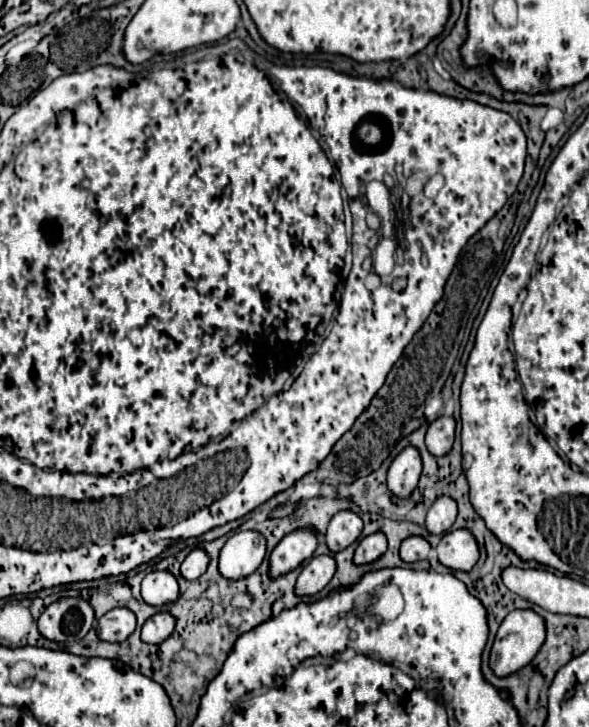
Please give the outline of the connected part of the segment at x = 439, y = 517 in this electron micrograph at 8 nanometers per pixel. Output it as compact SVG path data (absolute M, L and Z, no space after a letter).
M437 499L427 513L425 527L431 535L443 535L445 531L449 531L455 517L457 517L457 503L453 503L453 499Z

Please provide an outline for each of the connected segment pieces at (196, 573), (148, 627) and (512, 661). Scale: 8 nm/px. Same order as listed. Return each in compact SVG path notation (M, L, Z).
M193 549L187 557L185 557L185 561L181 563L181 575L185 577L185 579L197 579L197 577L201 577L203 573L205 573L205 567L209 565L209 557L207 557L207 553L203 551L203 549Z
M157 613L151 619L145 621L141 629L141 639L149 645L163 643L173 633L173 615L169 613Z
M511 611L497 635L495 635L495 643L491 647L491 655L489 655L489 667L493 669L493 673L497 677L509 677L519 673L525 665L531 663L531 659L537 655L537 651L541 649L545 641L545 621L535 613L535 611Z

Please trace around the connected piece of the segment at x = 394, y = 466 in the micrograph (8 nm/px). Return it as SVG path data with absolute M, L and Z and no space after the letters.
M405 447L389 467L387 487L395 497L407 499L417 487L419 477L421 477L421 457L415 447Z

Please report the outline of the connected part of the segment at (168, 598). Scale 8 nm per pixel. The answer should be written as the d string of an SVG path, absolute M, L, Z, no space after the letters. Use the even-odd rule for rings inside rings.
M151 571L141 583L141 597L155 607L175 603L179 597L177 579L169 571Z

